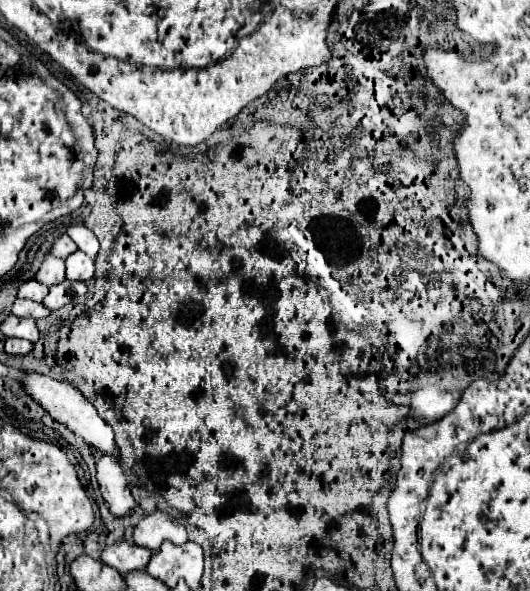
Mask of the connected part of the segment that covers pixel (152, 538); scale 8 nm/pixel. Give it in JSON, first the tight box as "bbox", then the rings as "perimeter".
{"bbox":[134,513,188,553],"perimeter":[[[152,513],[134,527],[134,543],[140,547],[156,553],[164,541],[172,541],[174,545],[184,545],[188,541],[186,527],[172,521],[168,513]]]}

